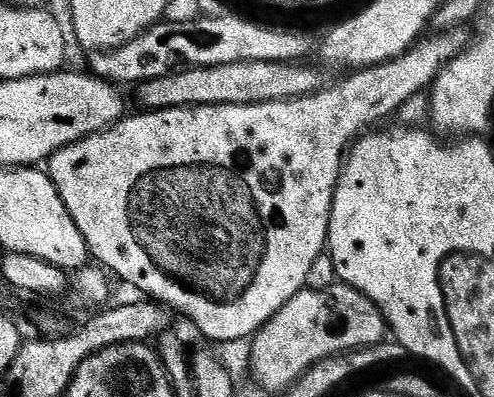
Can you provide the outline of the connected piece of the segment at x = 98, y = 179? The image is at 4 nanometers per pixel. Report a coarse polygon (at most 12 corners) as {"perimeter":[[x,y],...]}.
{"perimeter":[[459,29],[315,95],[48,160],[111,276],[214,345],[327,250],[344,152]]}

